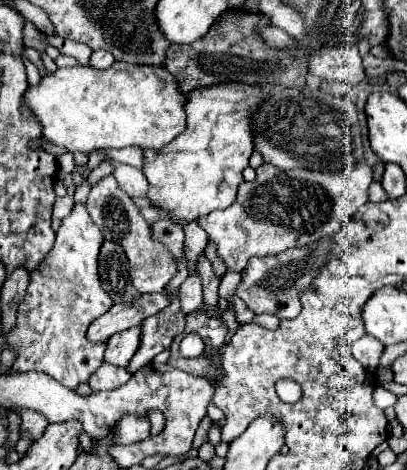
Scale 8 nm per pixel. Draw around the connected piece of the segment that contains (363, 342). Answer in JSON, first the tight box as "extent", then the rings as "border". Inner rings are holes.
{"extent":[350,334,384,370],"border":[[[364,334],[358,342],[354,342],[352,344],[352,348],[350,348],[350,352],[352,352],[352,356],[366,368],[366,370],[376,370],[378,368],[378,360],[380,360],[380,356],[382,356],[382,350],[384,350],[384,346],[380,344],[380,342],[376,342],[376,338],[372,338],[372,336],[368,336],[368,334]]]}

